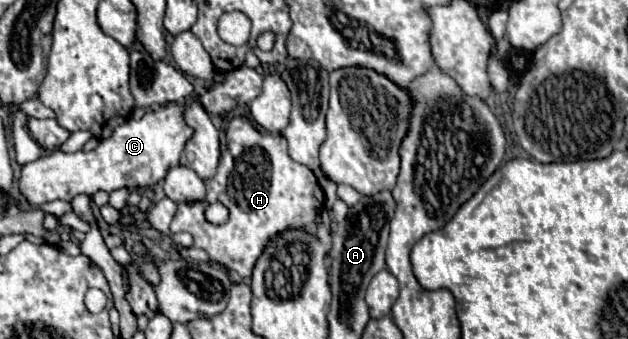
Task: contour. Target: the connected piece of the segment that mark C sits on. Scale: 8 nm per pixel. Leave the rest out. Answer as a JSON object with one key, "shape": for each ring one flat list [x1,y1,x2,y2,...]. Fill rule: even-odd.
{"shape":[[158,107,140,119,130,117,126,123,118,125,114,133,108,139,102,139,90,153,64,153,58,149,38,161,26,163,20,175,20,191,30,205,40,207,54,199,70,201,80,193,94,195,96,191,112,193,124,187,152,187,166,175,168,167,178,163,190,135,192,131,188,131,184,119,180,119,180,107]]}

